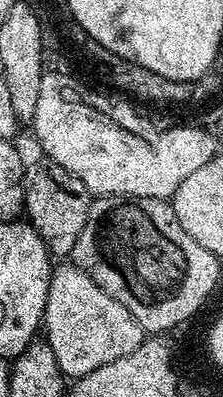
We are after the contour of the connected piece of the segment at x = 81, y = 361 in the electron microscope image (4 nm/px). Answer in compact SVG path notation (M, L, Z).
M62 261L50 272L46 313L44 316L44 341L50 346L52 357L62 371L63 376L71 380L92 373L92 369L100 369L100 365L108 365L108 361L116 361L142 343L144 332L142 327L96 281L73 262Z

